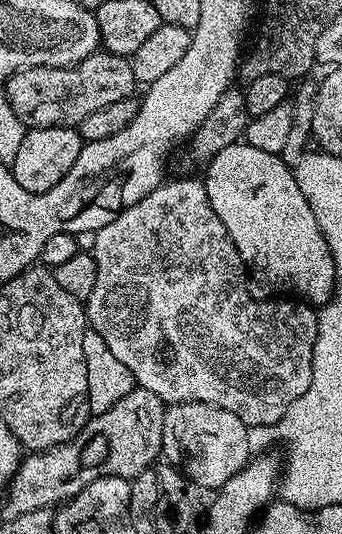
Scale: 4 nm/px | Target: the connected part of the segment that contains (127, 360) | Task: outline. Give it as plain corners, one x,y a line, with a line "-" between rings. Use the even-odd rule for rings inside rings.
200,179
173,180
162,182
158,188
151,190
147,198
139,198
135,206
127,206
107,226
92,233
91,251
95,258
97,273
95,274
95,290
91,290
87,301
87,324
111,346
111,354
131,370
134,383
143,389
157,394
166,404
181,404
184,401
207,402
219,406
235,414
245,425
256,428
259,425
277,424
279,418
286,413
291,402
295,402
306,393
311,384
313,369
313,351
317,337
317,312
304,302
293,305
289,298
273,298
277,300
252,300
249,288
245,285
245,272
241,256
235,250
235,242
227,234
227,226
219,222
219,214
211,210
211,202
207,198
207,190

